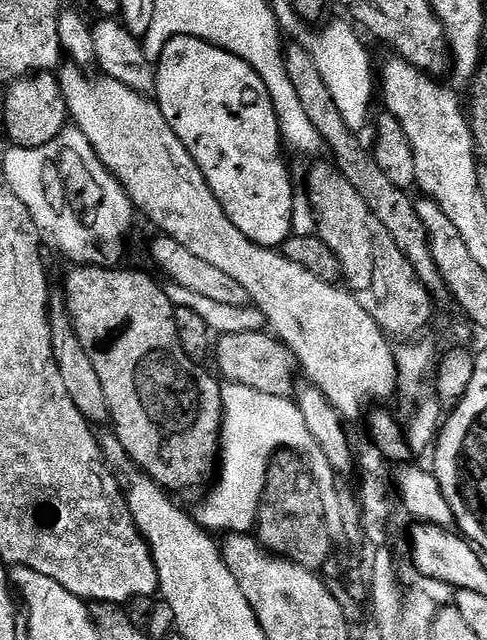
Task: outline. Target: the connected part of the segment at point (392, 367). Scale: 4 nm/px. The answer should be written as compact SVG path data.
M66 64L58 74L58 83L62 86L62 95L66 101L66 112L69 121L77 130L88 136L88 144L96 152L96 156L109 168L110 174L126 189L126 194L134 204L134 209L142 214L154 226L159 226L165 237L176 240L200 256L207 264L220 268L226 275L232 276L248 292L251 303L257 307L268 323L275 338L293 352L301 373L307 374L309 385L320 388L330 405L338 409L343 419L360 419L375 404L382 404L385 398L390 398L398 385L398 359L391 339L360 308L360 304L349 289L333 282L320 280L320 276L312 276L312 272L300 268L300 264L292 264L277 249L269 246L258 246L220 208L220 200L208 188L208 180L204 180L204 172L192 160L188 148L172 132L168 120L164 120L164 112L158 107L157 101L147 95L138 94L132 88L120 84L105 76L89 78L83 67Z

